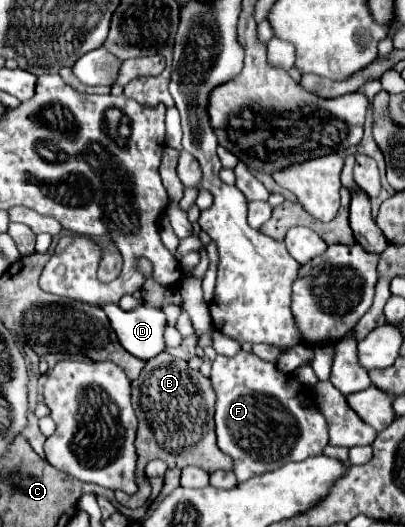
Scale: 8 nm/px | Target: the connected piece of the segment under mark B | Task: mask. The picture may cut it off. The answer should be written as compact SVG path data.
M167 351L159 353L151 361L145 361L139 377L131 381L133 391L133 409L139 419L137 429L137 469L135 469L135 483L139 491L135 495L127 495L123 491L115 491L115 499L129 507L141 507L147 503L151 495L151 487L145 481L145 465L151 459L161 459L169 467L187 467L197 465L207 473L215 469L231 471L231 459L223 455L215 443L215 391L211 387L211 379L205 377L199 369L191 369L185 359L173 357Z

